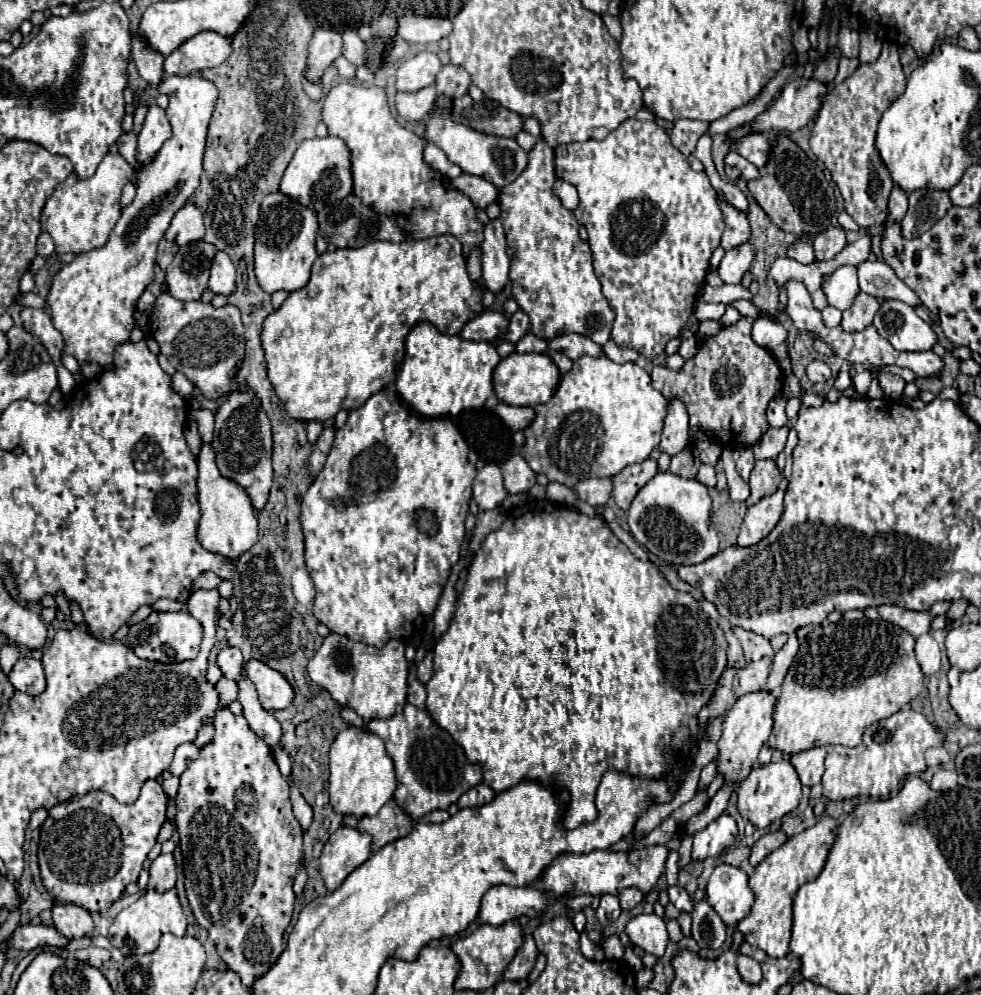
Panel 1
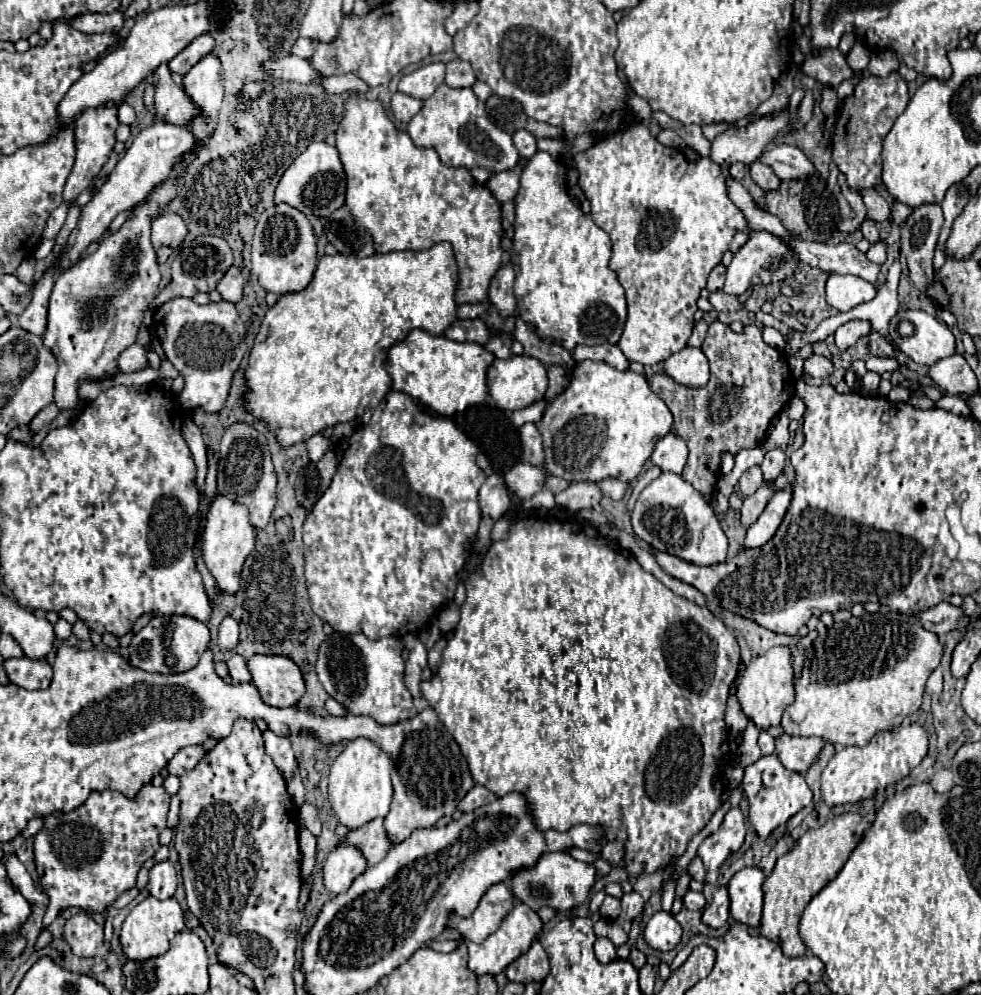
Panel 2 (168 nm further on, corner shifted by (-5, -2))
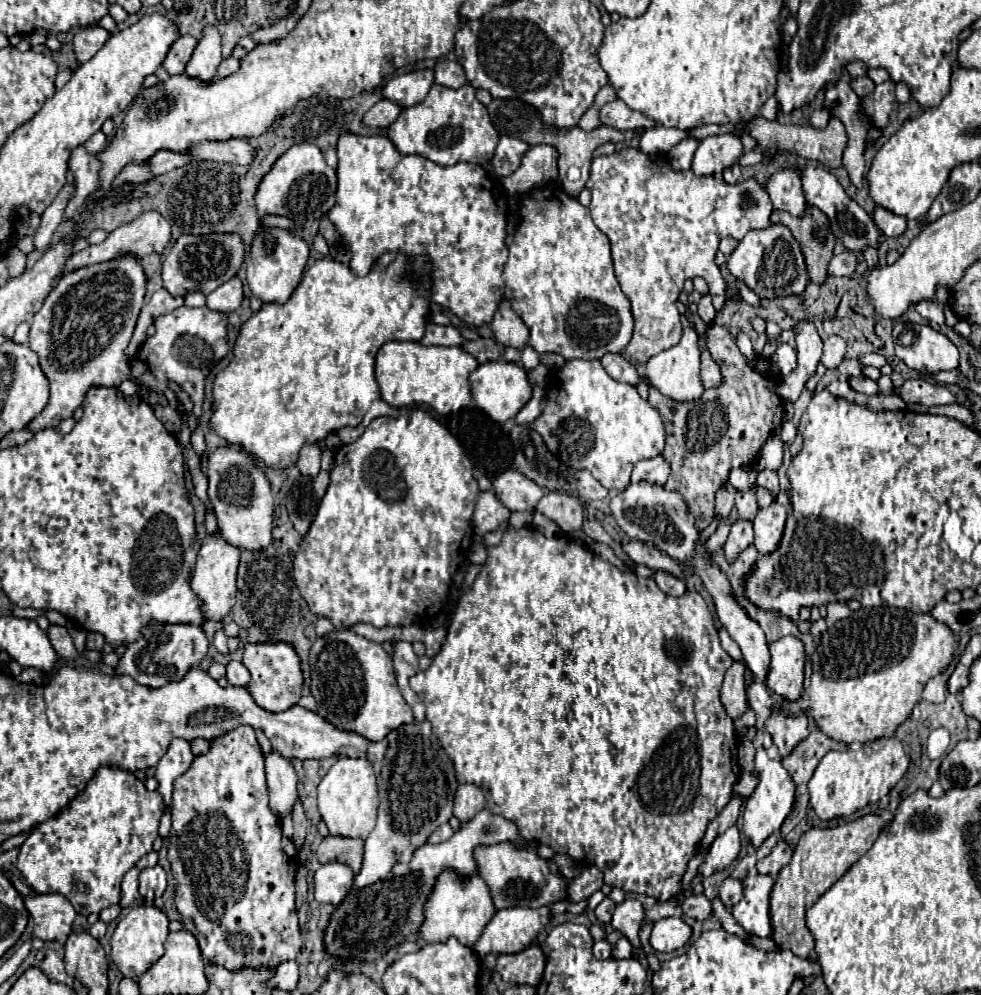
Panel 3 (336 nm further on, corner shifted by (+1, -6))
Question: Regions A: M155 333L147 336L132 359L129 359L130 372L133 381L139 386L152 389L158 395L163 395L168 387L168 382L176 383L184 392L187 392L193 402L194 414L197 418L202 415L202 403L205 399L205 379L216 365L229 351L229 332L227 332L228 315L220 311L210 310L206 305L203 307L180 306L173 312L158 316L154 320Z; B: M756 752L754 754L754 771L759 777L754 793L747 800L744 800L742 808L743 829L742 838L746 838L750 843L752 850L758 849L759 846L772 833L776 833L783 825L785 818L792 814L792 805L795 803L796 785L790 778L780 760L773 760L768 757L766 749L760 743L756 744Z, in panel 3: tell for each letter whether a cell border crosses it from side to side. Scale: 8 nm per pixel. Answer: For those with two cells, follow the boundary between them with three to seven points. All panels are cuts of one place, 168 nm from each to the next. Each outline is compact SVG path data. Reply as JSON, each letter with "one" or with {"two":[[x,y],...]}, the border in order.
{"A":"one","B":"one"}

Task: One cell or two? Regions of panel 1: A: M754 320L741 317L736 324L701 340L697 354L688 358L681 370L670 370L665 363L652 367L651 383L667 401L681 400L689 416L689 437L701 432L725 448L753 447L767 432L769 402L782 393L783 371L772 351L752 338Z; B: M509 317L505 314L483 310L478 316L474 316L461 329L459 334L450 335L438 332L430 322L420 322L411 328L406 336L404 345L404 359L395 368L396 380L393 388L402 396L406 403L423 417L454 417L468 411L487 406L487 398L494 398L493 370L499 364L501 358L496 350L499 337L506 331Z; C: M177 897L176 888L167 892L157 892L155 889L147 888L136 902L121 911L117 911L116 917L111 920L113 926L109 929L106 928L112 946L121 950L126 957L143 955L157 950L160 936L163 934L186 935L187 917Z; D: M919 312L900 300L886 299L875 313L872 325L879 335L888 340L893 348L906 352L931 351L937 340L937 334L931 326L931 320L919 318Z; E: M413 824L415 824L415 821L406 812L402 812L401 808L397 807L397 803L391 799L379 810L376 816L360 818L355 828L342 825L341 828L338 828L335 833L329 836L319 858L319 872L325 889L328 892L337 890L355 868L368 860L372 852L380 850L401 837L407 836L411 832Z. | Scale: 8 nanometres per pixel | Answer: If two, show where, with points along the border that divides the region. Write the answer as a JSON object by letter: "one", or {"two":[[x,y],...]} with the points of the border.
{"A":"one","B":{"two":[[457,335],[475,341],[490,341],[494,343]]},"C":"one","D":"one","E":{"two":[[355,829],[365,832],[371,838],[371,852]]}}

